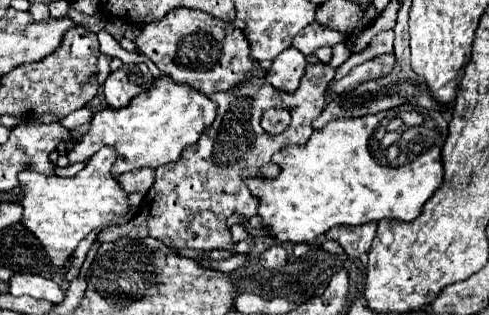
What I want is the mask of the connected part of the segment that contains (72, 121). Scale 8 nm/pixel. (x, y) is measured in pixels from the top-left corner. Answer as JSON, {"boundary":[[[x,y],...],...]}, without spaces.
{"boundary":[[[83,106],[81,110],[77,110],[77,112],[73,112],[73,114],[65,116],[65,118],[61,118],[59,124],[61,124],[63,128],[67,128],[67,130],[73,130],[73,128],[85,124],[89,118],[93,118],[93,110],[91,110],[89,106]]]}

